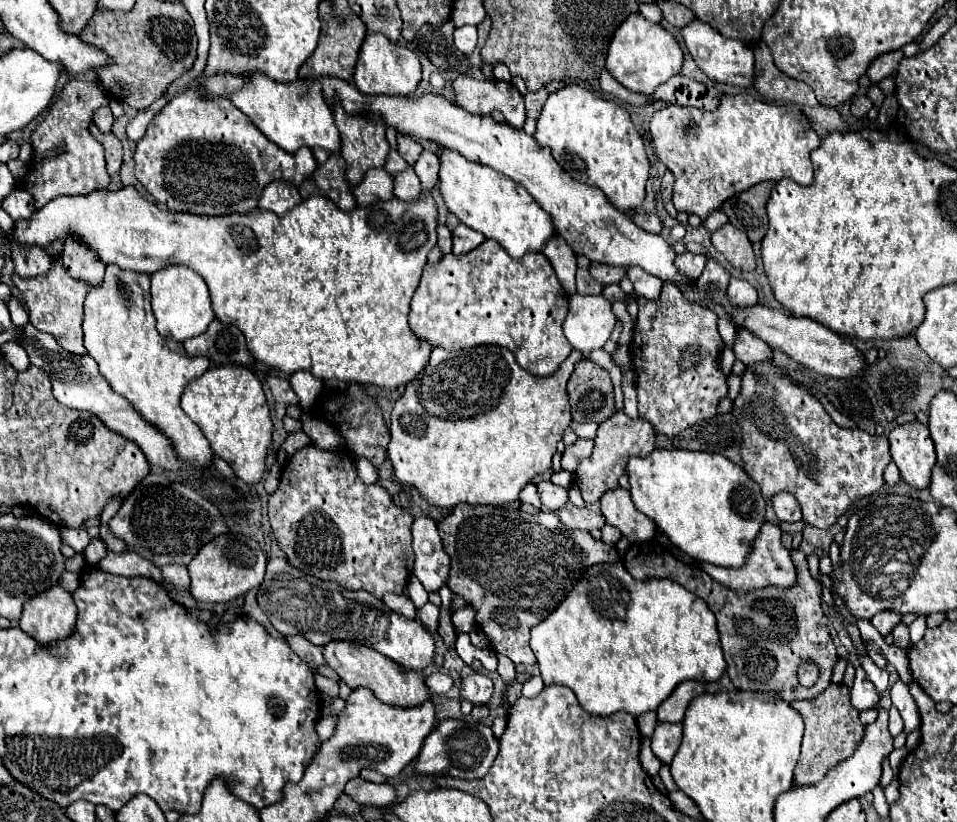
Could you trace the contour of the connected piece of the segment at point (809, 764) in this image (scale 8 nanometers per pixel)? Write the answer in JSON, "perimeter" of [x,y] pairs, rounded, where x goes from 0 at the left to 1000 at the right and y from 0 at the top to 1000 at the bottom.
{"perimeter":[[[869,831],[859,845],[844,853],[830,853],[825,855],[825,860],[832,863],[842,880],[830,955],[855,953],[869,936],[869,931],[876,931],[880,928],[880,923],[890,921],[897,901],[901,899],[903,882],[897,877],[897,865],[888,858],[888,838],[882,831]]]}

